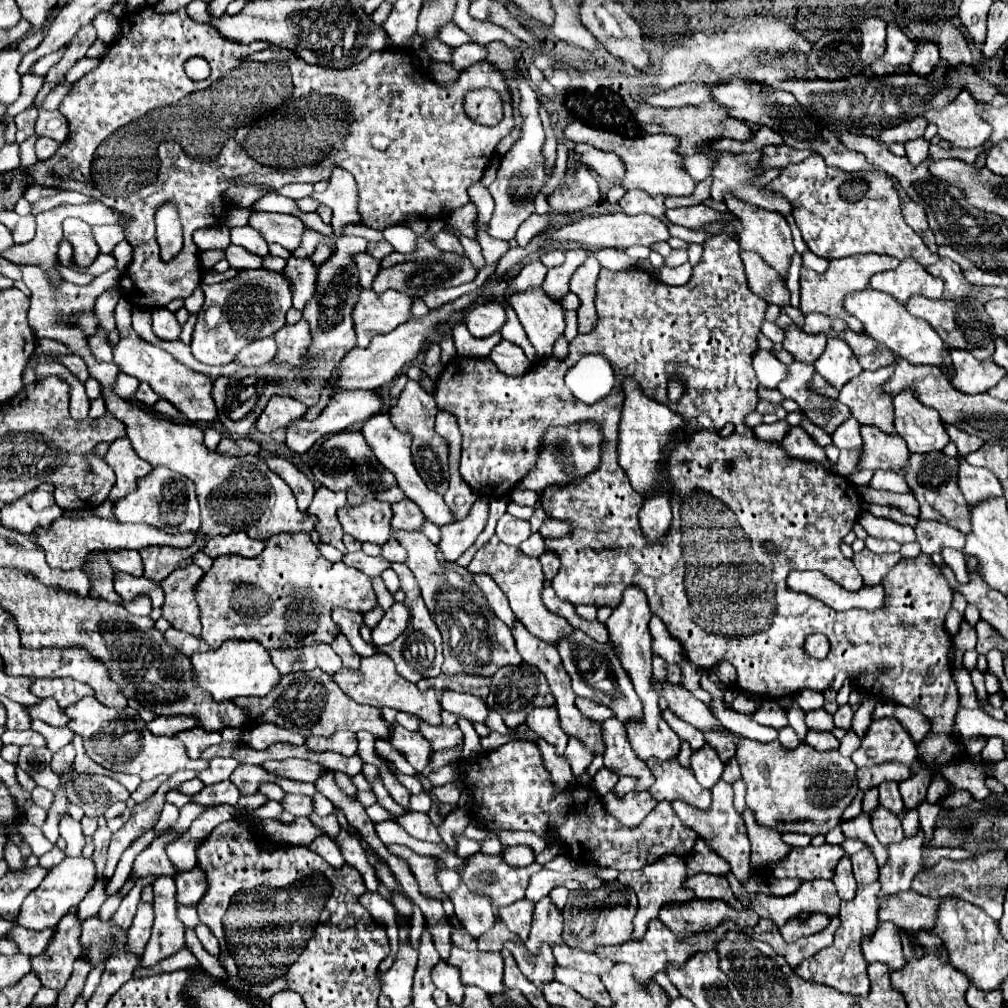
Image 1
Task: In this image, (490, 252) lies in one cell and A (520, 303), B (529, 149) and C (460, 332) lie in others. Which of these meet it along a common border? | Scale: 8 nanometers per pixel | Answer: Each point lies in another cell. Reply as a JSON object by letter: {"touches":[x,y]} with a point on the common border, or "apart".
{"A":"apart","B":{"touches":[496,237]},"C":"apart"}

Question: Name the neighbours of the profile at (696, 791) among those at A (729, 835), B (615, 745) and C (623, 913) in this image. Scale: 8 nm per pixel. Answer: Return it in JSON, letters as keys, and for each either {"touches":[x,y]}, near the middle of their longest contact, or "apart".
{"A":{"touches":[696,807]},"B":{"touches":[651,773]},"C":"apart"}

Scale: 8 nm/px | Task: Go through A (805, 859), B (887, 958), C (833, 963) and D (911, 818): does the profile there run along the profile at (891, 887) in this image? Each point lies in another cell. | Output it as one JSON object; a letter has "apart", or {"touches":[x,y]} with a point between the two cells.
{"A":"apart","B":"apart","C":{"touches":[878,891]},"D":{"touches":[914,835]}}

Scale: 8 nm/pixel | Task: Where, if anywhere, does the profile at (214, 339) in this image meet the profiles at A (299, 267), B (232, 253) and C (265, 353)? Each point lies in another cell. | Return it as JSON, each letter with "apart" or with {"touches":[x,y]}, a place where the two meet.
{"A":{"touches":[289,287]},"B":{"touches":[251,268]},"C":{"touches":[250,343]}}

